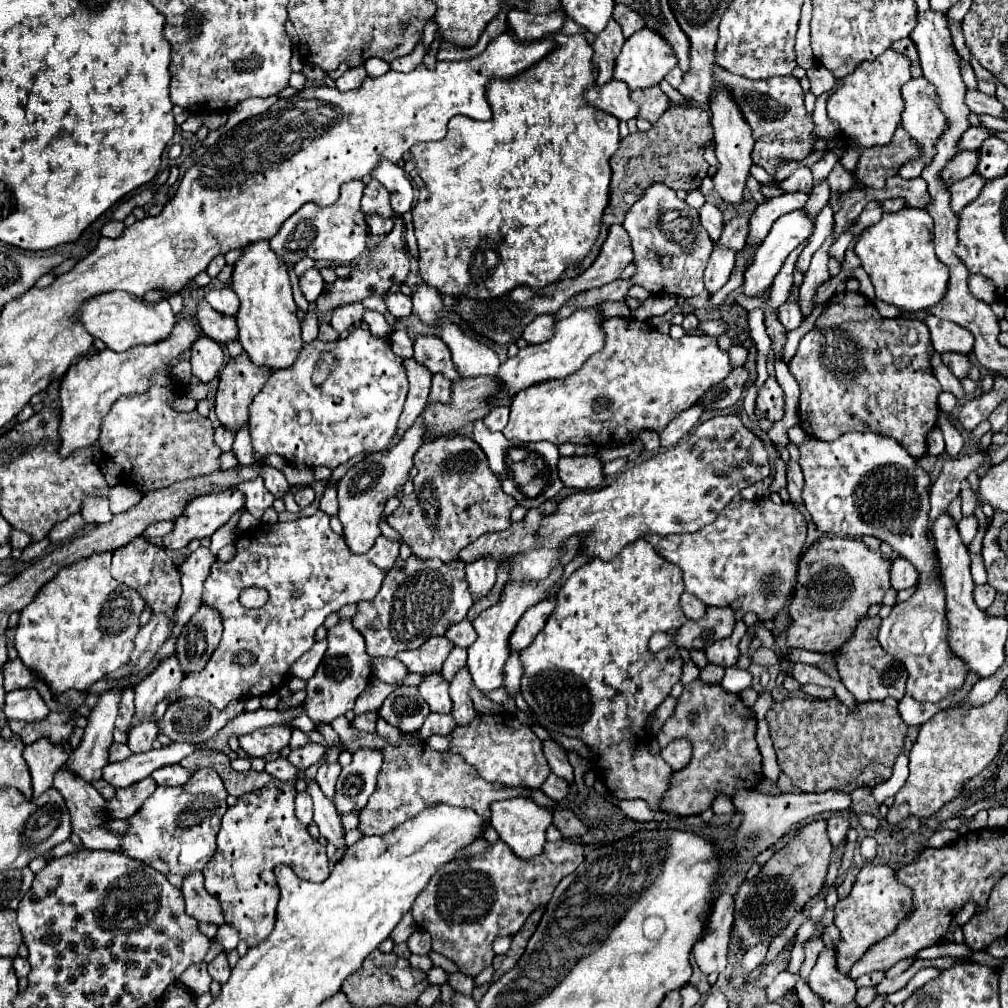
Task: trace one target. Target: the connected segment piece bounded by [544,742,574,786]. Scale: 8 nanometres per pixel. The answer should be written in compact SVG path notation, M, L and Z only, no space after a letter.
M544 742L544 756L552 768L552 772L564 780L568 780L568 784L574 784L574 774L572 774L572 766L566 758L566 752L556 744L556 742Z

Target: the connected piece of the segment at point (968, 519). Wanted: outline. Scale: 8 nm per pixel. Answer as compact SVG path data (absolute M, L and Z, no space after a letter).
M962 516L962 520L958 522L958 530L960 530L962 542L968 546L972 542L972 538L976 536L976 532L978 532L976 516Z

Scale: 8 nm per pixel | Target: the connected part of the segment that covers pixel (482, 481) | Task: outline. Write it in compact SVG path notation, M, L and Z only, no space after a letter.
M446 436L424 442L414 454L418 468L414 492L400 500L400 506L386 522L400 532L402 542L412 548L418 558L440 558L444 562L458 560L458 552L488 532L502 532L510 526L510 512L516 506L502 492L498 476L490 472L486 456L468 436Z

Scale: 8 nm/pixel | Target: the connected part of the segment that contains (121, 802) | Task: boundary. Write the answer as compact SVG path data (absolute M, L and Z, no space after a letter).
M152 778L140 780L138 784L132 784L130 788L116 788L116 794L112 800L106 802L106 816L108 818L130 818L138 808L144 804L144 800L154 792L156 784Z

